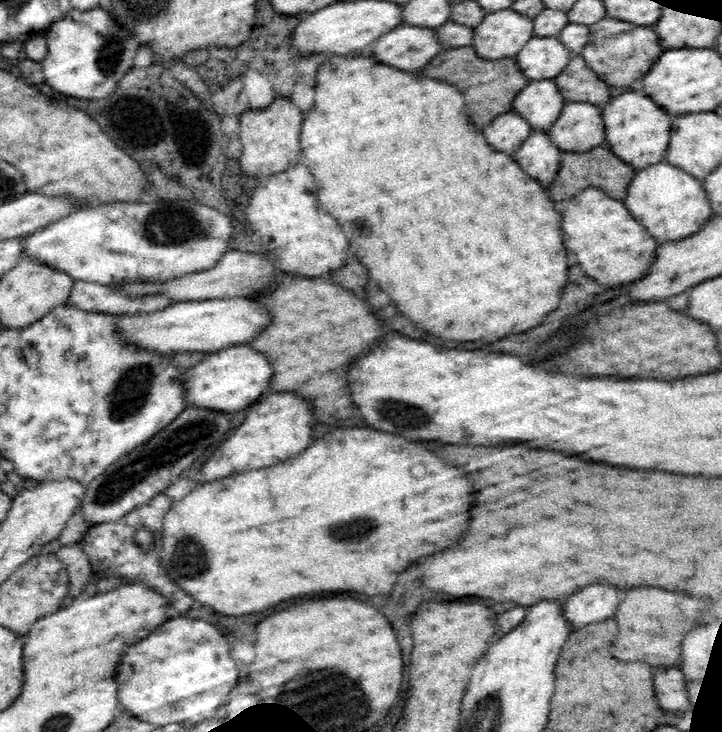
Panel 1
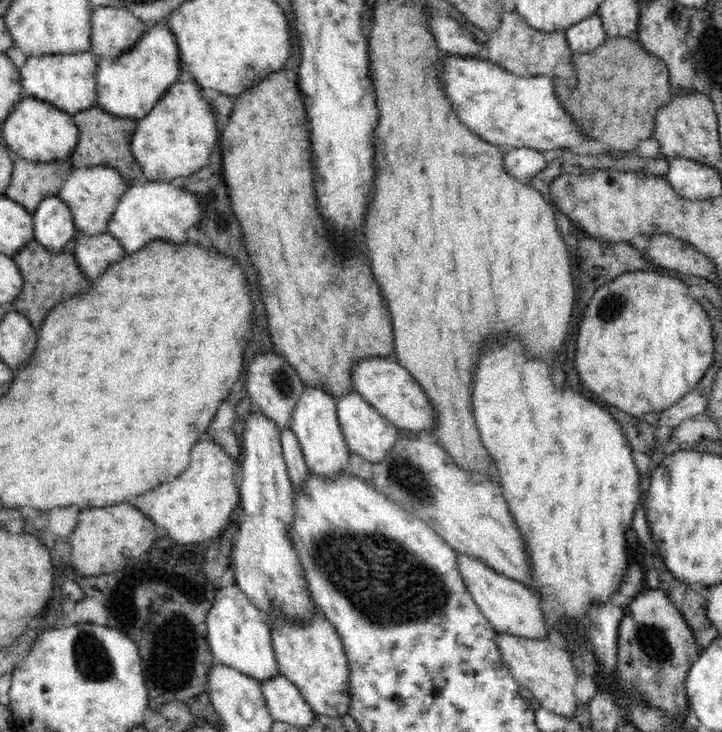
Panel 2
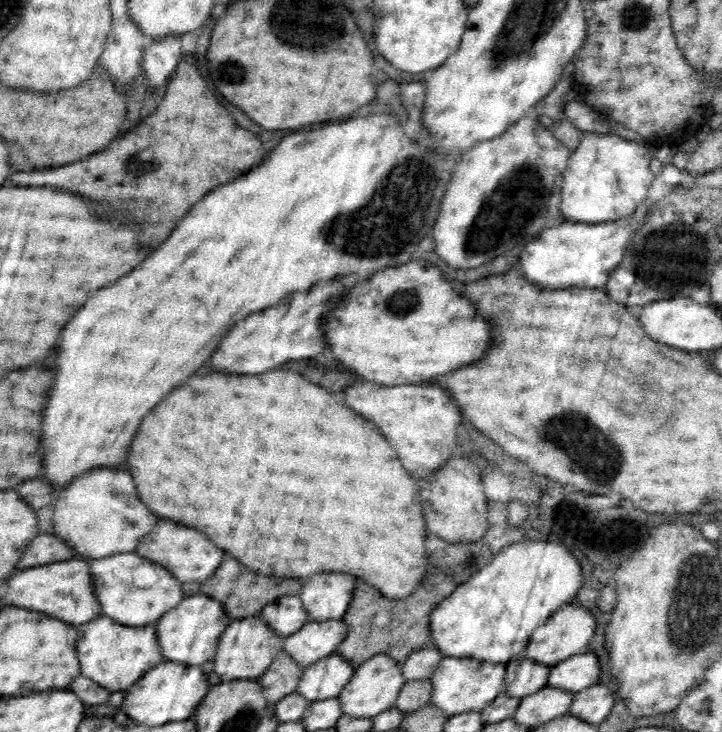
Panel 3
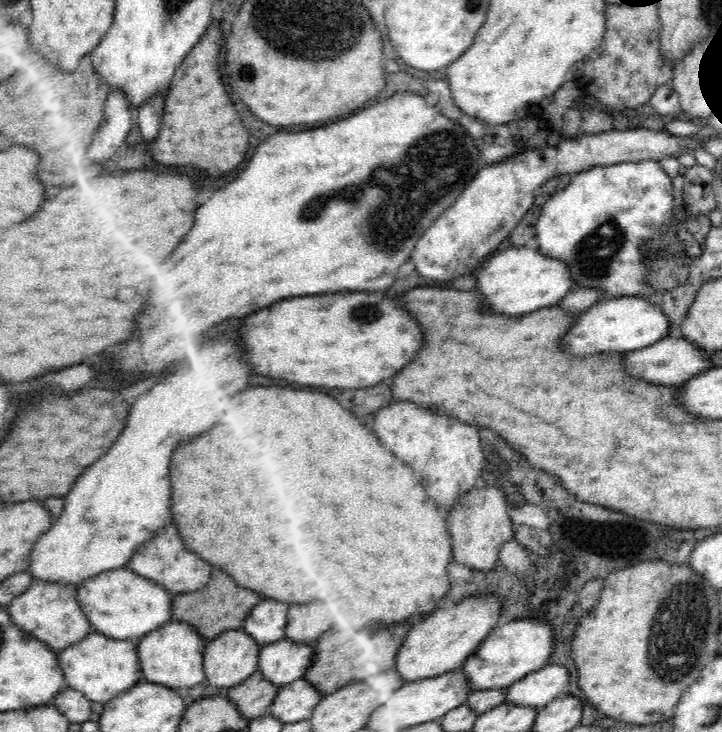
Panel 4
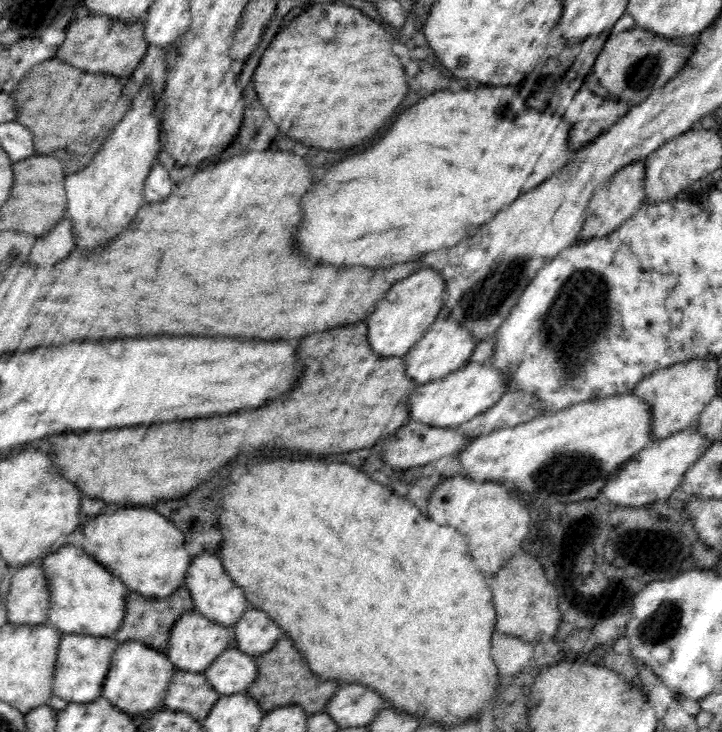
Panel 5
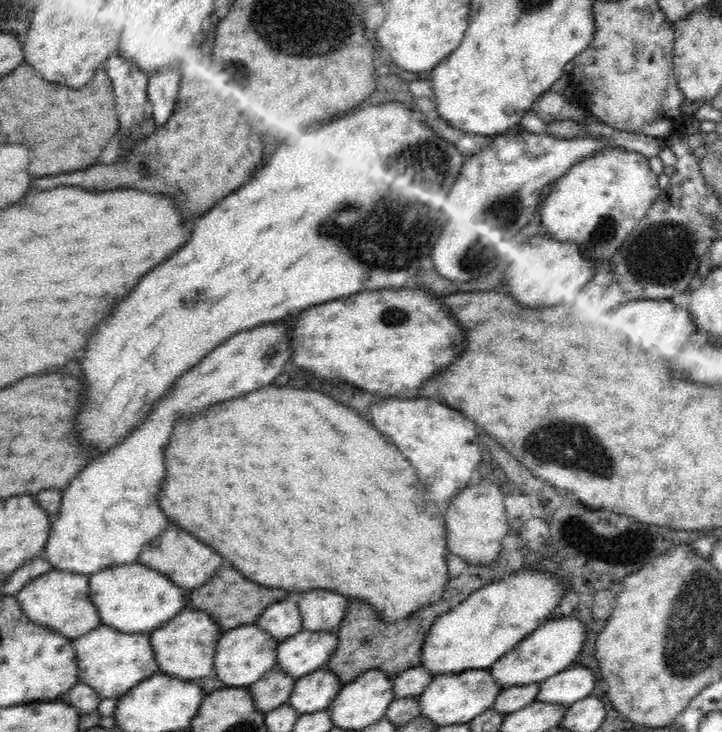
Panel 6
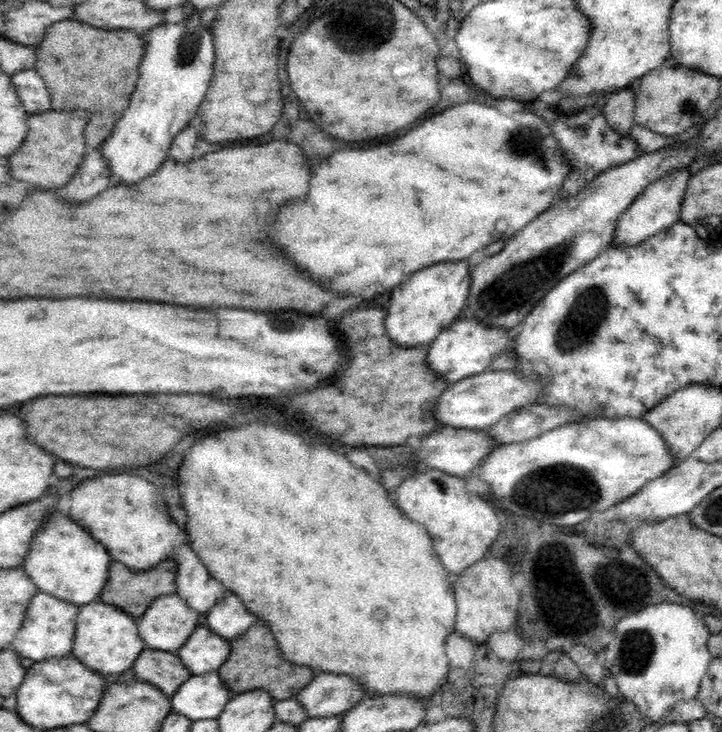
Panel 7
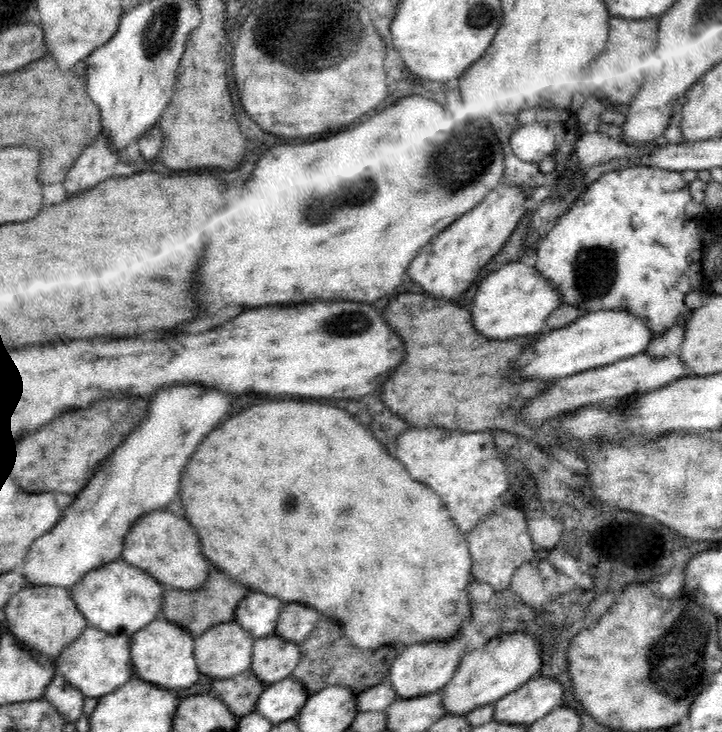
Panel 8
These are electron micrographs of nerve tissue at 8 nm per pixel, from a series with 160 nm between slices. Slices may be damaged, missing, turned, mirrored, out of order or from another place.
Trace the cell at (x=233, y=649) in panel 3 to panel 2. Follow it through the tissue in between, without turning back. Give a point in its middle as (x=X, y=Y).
(x=92, y=194)

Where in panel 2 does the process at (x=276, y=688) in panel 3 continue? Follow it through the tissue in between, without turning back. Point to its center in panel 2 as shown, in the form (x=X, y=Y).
(x=31, y=183)

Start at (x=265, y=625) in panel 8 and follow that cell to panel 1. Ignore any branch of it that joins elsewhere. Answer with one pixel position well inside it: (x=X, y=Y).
(x=539, y=158)

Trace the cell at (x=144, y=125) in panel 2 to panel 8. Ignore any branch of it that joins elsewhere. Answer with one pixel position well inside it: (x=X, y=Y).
(x=167, y=547)

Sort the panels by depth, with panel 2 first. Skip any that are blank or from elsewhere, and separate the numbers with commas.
2, 5, 7, 1, 8, 4, 6, 3

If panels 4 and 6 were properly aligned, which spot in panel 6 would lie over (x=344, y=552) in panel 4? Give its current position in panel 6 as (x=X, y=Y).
(x=355, y=562)

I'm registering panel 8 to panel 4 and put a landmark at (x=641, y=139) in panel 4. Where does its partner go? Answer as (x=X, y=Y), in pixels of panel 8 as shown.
(x=650, y=143)

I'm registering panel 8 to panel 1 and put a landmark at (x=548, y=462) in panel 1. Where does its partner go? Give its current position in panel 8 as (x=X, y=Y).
(x=162, y=317)

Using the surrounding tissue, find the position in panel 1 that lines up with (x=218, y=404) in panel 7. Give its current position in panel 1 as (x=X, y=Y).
(x=508, y=345)

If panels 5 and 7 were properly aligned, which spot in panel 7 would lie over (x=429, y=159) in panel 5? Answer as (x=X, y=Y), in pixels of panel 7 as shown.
(x=456, y=170)

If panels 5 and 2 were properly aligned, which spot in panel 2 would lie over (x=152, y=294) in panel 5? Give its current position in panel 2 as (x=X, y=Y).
(x=433, y=157)

